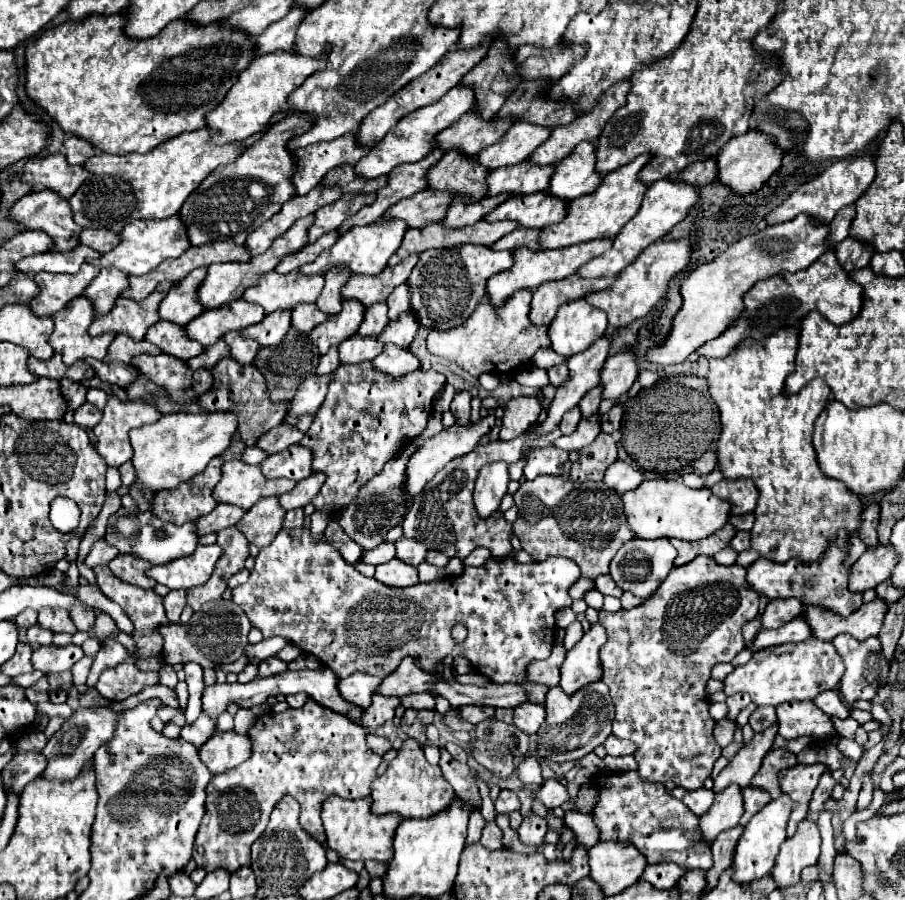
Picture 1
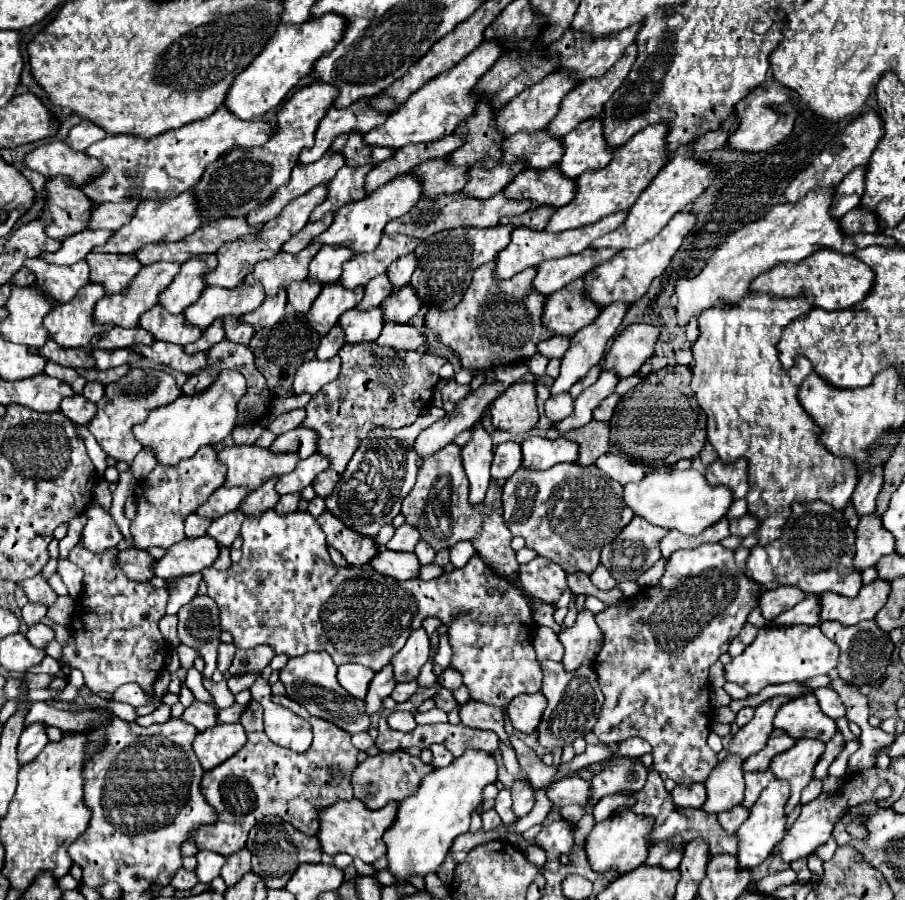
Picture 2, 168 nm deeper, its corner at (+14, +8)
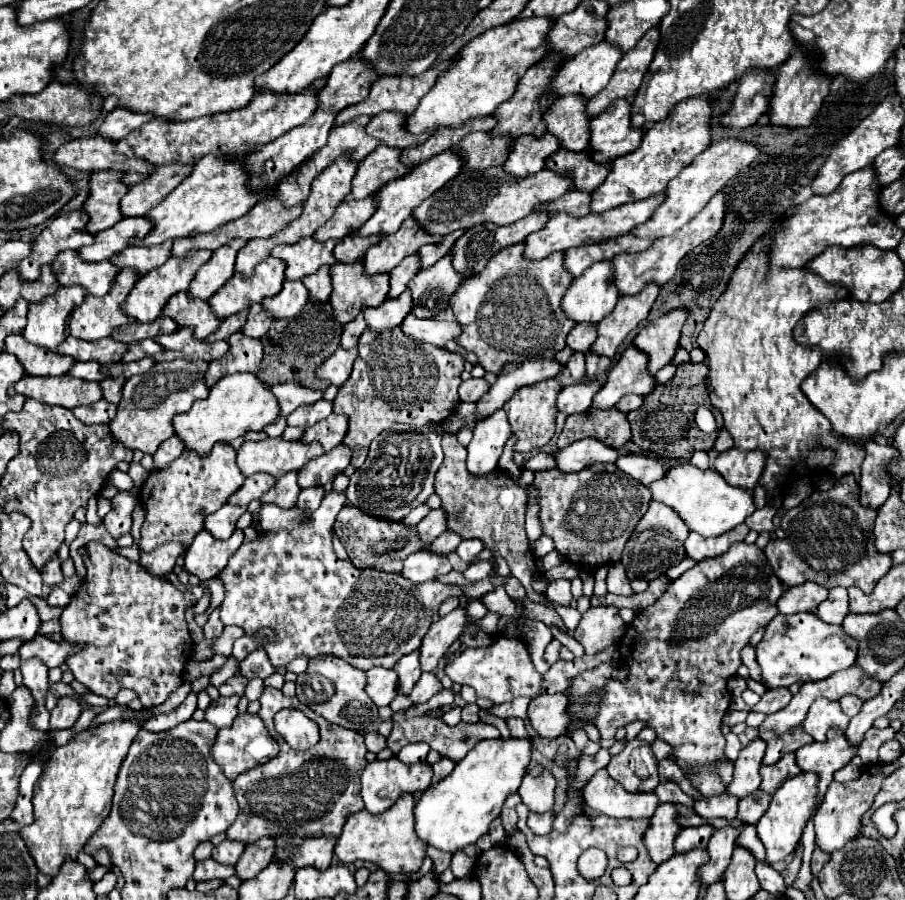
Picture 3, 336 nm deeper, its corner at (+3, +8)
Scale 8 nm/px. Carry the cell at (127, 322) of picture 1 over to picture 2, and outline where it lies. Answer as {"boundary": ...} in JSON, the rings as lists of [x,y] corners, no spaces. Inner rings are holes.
{"boundary":[[[156,262],[156,264],[150,264],[150,266],[142,266],[142,270],[130,280],[130,284],[126,286],[124,292],[106,294],[96,304],[94,320],[98,324],[116,324],[116,326],[122,326],[122,328],[136,328],[140,314],[158,304],[158,294],[168,288],[168,284],[174,280],[178,270],[180,270],[180,264],[170,264],[170,262]]]}

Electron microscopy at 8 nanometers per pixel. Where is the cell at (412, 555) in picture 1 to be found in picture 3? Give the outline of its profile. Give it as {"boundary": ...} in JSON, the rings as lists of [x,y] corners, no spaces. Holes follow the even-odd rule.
{"boundary":[[[431,510],[419,524],[417,534],[423,540],[423,544],[431,544],[439,534],[447,530],[445,526],[445,512],[443,510]]]}

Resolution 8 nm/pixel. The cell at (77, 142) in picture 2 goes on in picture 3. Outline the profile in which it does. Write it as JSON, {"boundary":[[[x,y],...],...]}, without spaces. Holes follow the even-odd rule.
{"boundary":[[[115,108],[103,120],[103,124],[99,128],[99,136],[107,136],[107,140],[117,142],[117,140],[125,138],[127,134],[131,134],[135,128],[139,128],[141,124],[145,124],[149,120],[151,120],[151,116],[147,116],[147,114],[127,112],[125,108]]]}

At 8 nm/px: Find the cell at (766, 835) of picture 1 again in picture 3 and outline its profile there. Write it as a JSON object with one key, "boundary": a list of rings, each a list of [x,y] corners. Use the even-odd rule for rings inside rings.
{"boundary":[[[801,772],[799,776],[787,780],[773,794],[773,800],[771,800],[765,816],[757,824],[757,834],[759,834],[759,838],[767,850],[767,854],[765,854],[767,864],[781,862],[785,856],[789,856],[797,848],[801,834],[803,834],[803,828],[805,828],[815,804],[819,802],[815,788],[817,788],[817,776],[813,772]]]}

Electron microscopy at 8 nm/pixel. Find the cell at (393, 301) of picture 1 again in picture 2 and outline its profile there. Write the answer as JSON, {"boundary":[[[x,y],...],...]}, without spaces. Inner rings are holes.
{"boundary":[[[406,254],[406,256],[400,256],[398,260],[394,260],[388,268],[388,278],[392,280],[392,286],[402,288],[404,284],[408,284],[410,276],[414,274],[416,268],[418,268],[416,254]]]}

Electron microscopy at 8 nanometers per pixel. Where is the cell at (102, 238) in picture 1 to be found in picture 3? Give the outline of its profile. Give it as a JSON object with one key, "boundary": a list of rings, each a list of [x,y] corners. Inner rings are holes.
{"boundary":[[[183,164],[159,166],[143,182],[129,186],[127,194],[121,200],[121,214],[125,218],[147,216],[147,212],[157,204],[161,204],[189,172],[191,166],[183,166]]]}

